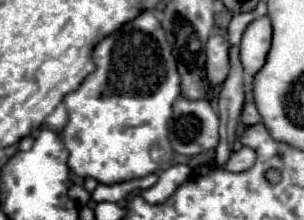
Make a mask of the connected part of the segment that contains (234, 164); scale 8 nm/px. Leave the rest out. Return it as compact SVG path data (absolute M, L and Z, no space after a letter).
M248 147L236 151L230 155L230 159L222 165L224 171L232 171L232 173L242 173L242 171L248 171L256 161L256 153Z

